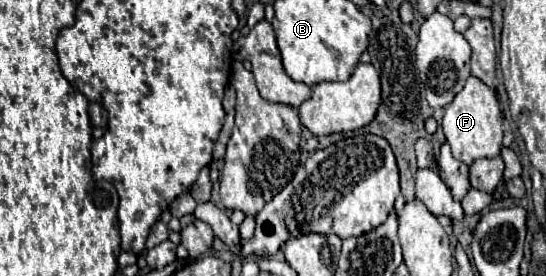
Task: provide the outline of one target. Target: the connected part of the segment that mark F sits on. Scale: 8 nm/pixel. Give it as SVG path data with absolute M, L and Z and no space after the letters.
M469 77L465 87L455 95L453 103L445 107L443 115L443 133L447 143L451 145L453 157L465 165L473 165L477 159L493 159L499 157L503 129L501 129L501 107L495 99L493 89L483 85L477 77Z

